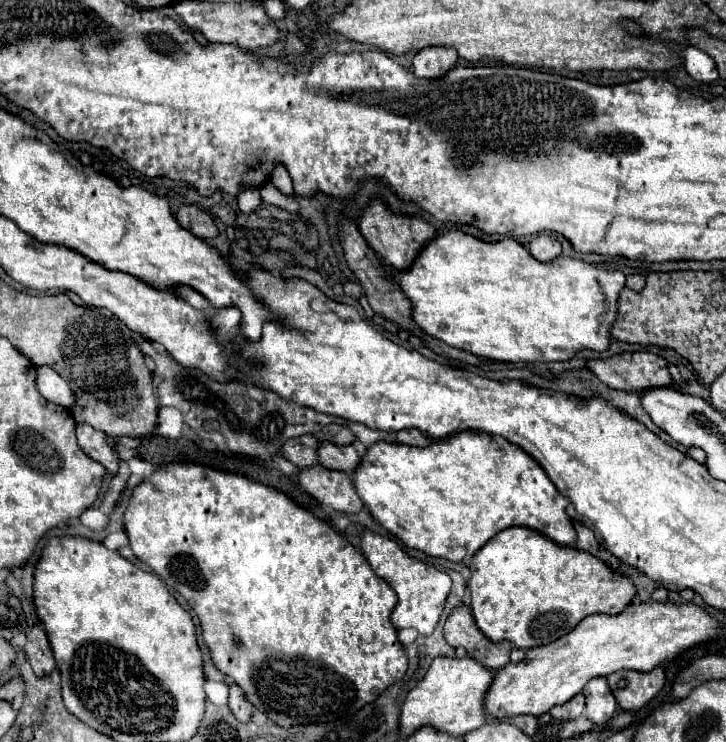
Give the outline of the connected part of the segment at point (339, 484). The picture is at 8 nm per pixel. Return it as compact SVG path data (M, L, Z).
M317 464L313 468L303 468L297 482L311 496L339 512L357 514L363 508L363 502L351 484L351 476L345 472L329 470Z

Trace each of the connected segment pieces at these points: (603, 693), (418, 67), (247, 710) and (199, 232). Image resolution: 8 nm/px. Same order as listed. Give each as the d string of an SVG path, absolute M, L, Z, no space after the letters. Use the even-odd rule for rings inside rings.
M593 678L585 688L583 696L587 698L587 710L585 716L595 724L601 726L613 718L617 712L617 702L607 686L605 678Z
M425 48L413 56L413 74L417 78L441 78L459 60L451 48Z
M229 684L229 708L235 714L235 718L241 722L247 722L251 718L253 706L249 704L249 700L245 698L245 694L237 684Z
M187 204L187 206L181 206L177 212L175 212L175 218L177 222L189 230L191 234L195 234L197 238L203 238L203 240L213 240L219 236L219 230L211 218L211 214L207 214L205 210L201 210L199 206L193 206L193 204Z

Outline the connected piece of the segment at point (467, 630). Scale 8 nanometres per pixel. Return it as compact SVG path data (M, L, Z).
M457 606L445 620L445 640L453 648L463 648L467 656L475 658L483 666L491 670L499 670L505 664L509 664L509 652L511 652L511 642L501 640L501 642L491 642L483 632L477 628L471 608L469 606Z

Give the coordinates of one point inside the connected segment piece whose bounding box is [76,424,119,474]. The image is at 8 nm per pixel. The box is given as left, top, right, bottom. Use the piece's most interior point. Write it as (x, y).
(97, 445)

